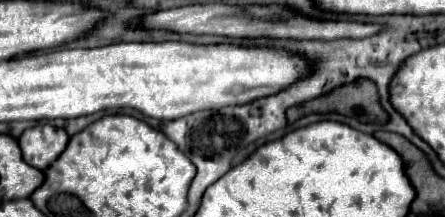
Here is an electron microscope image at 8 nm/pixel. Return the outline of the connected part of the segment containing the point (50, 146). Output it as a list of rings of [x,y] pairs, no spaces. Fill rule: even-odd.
[[[44,124],[24,130],[24,134],[18,138],[18,144],[24,160],[44,172],[64,152],[68,140],[70,136],[66,134],[66,130]]]

